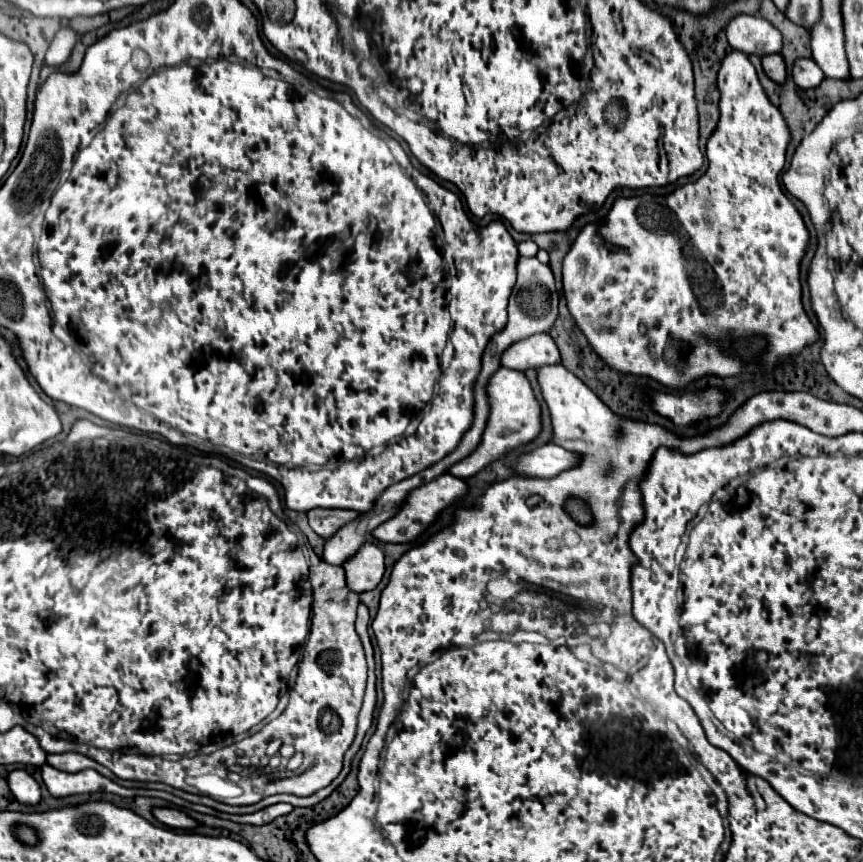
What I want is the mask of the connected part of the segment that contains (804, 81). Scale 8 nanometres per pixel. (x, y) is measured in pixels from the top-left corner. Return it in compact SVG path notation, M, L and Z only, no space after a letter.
M813 59L795 61L795 65L791 69L791 77L793 77L795 85L799 85L799 89L811 89L825 79L823 71L819 69L819 65Z

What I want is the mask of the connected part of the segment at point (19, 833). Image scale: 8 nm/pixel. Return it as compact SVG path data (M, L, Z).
M15 825L13 827L13 835L17 837L17 841L21 841L23 845L37 845L39 837L35 833L35 829L31 829L29 825Z

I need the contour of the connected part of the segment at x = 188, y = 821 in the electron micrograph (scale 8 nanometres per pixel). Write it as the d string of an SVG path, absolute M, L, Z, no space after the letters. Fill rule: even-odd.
M155 807L153 817L171 829L193 829L193 827L197 827L195 819L191 819L187 813L179 811L179 809L171 809L171 807Z

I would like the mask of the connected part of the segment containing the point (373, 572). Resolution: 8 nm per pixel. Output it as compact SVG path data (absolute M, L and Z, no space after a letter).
M367 541L357 549L355 555L351 555L343 563L343 569L347 573L347 587L351 591L371 591L383 579L385 573L383 551L373 541Z

